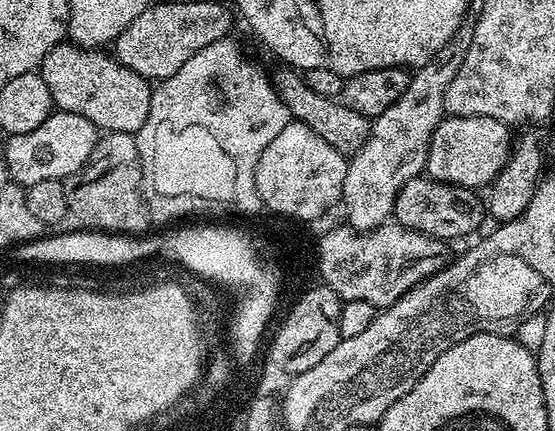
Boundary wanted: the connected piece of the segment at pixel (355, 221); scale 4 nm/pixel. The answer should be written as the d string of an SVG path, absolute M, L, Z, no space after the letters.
M467 32L457 33L446 47L438 50L431 61L419 66L409 76L402 99L386 107L382 115L374 118L364 146L351 154L346 167L342 206L348 216L347 224L353 230L379 229L393 216L396 197L402 187L425 172L432 132L446 116L444 96L450 87L450 79L458 75L458 67L462 67L462 59L466 59L469 40Z

